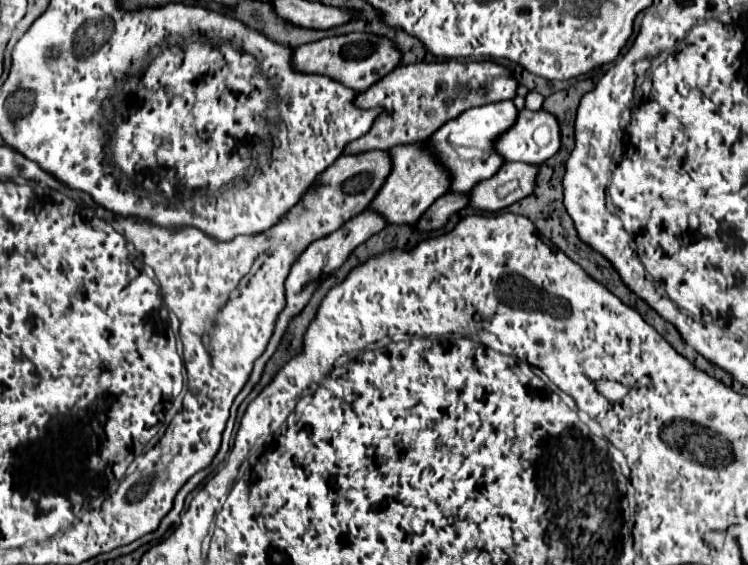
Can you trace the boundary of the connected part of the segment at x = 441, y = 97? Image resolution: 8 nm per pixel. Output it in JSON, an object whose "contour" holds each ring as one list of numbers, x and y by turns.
{"contour":[[448,59,448,61,422,61,422,63,414,63,414,65,400,65,392,73,388,73,382,81,378,81,376,85,372,85,370,89,366,89,364,93,360,93,356,97,358,107,384,107,386,113,382,113,376,119,374,131,368,131,362,139,352,141,352,145,348,145,348,149,344,153,362,153,362,151,370,151,370,149,386,149,388,151,396,145,426,141,436,129,440,129,446,121,456,119,466,109,514,99,516,89,518,89,518,81,512,75,512,71,498,65,498,63,492,63,492,61,462,63,456,59]]}

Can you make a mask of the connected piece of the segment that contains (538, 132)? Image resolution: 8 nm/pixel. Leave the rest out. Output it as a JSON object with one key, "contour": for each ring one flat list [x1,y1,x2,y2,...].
{"contour":[[546,109,520,111,514,127,496,141,496,147,506,161,530,165,544,163,560,149,560,145,558,119]]}

